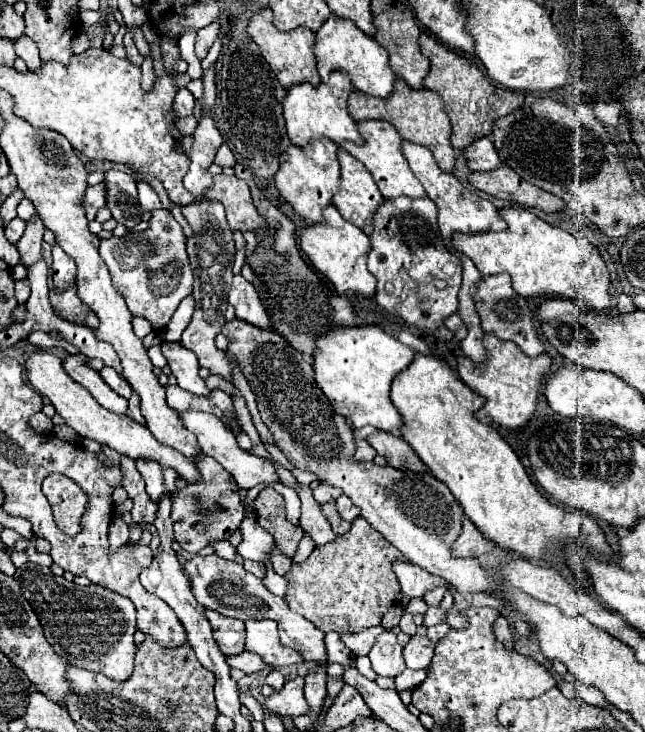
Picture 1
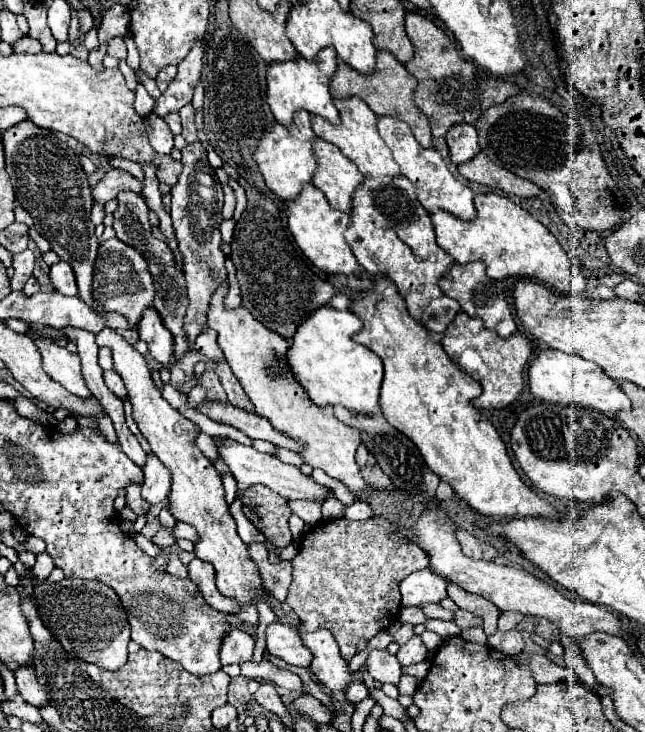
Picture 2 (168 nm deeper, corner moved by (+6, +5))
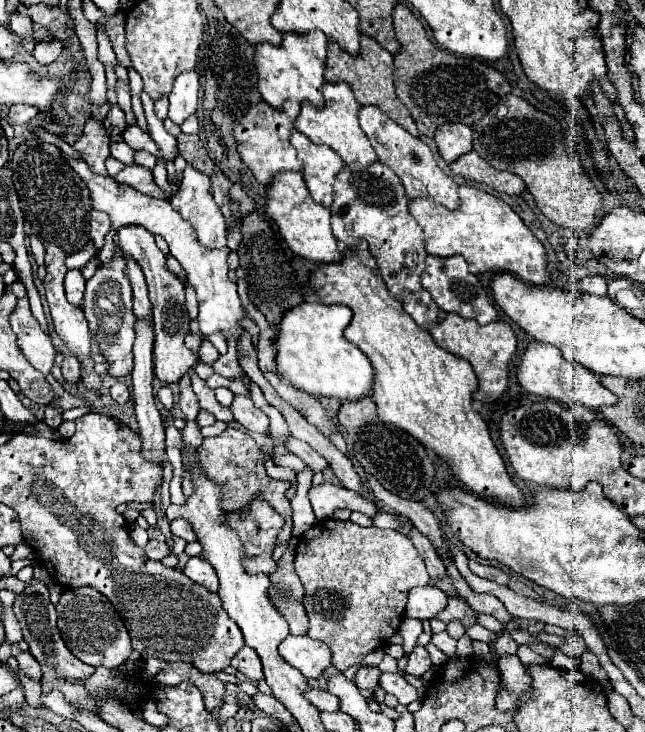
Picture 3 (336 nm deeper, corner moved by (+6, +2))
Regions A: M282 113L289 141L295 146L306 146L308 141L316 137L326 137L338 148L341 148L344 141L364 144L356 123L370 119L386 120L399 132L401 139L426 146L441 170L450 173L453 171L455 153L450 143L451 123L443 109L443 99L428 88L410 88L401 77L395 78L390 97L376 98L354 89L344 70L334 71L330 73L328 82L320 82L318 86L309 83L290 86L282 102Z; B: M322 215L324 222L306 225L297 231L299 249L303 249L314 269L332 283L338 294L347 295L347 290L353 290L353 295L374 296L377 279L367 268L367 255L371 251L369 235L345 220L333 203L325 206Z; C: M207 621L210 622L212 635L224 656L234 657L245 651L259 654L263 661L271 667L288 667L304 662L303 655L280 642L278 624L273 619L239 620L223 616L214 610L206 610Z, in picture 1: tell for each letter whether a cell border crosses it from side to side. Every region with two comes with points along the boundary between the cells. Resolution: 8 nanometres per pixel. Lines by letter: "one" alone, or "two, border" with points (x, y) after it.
A: two, border (353, 88), (346, 99), (346, 109), (356, 122)
B: one
C: two, border (245, 621), (244, 644), (246, 650)

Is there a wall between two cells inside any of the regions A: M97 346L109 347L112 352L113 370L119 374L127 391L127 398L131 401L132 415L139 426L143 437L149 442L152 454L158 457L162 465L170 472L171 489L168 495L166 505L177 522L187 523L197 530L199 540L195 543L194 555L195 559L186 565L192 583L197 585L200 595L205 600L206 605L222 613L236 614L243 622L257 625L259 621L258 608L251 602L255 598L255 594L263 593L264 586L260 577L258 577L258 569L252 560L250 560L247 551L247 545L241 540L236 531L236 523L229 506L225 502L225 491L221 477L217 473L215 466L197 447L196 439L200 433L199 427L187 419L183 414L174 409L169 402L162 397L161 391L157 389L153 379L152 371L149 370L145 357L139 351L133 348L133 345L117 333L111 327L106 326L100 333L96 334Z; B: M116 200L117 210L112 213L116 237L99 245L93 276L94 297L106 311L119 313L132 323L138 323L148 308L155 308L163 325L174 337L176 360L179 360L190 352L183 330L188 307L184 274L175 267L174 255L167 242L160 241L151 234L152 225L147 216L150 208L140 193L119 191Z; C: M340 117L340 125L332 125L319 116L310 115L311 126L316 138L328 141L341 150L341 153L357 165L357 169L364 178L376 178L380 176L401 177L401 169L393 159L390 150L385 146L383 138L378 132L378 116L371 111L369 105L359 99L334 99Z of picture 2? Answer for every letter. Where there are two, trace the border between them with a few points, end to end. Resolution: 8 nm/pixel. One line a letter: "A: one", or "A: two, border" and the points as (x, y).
A: two, border (195, 556), (212, 566), (215, 571), (216, 587), (241, 605), (237, 614)
B: two, border (116, 237), (134, 246), (147, 259), (147, 268), (153, 277), (156, 288), (154, 307)
C: one

